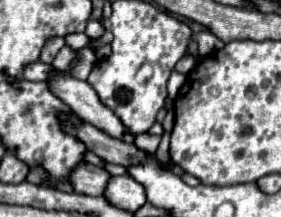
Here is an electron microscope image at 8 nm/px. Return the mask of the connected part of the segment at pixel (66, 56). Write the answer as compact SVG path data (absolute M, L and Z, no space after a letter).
M64 45L64 47L56 53L56 57L54 57L54 61L52 61L52 67L60 69L60 71L70 71L70 63L74 61L74 57L76 57L76 53L74 53L68 45Z

